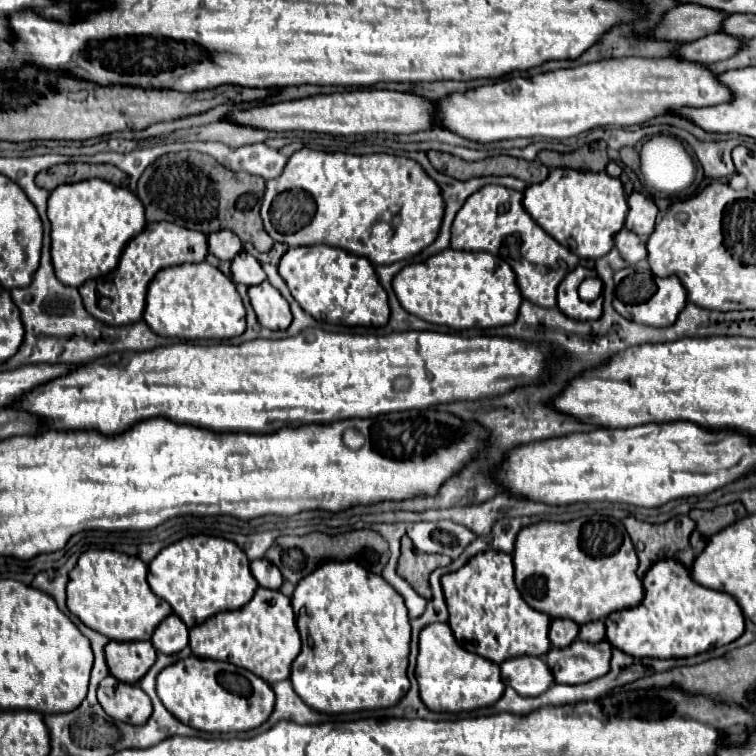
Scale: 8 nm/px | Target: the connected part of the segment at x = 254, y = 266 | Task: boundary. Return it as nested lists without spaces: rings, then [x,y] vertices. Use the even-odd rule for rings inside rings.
[[[245,251],[237,253],[235,259],[231,261],[231,273],[233,273],[235,283],[243,283],[247,287],[263,283],[267,279],[267,275],[263,273],[259,261],[253,255],[245,253]]]

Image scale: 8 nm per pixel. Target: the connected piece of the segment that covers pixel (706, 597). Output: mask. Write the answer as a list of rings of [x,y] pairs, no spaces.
[[[673,559],[655,563],[643,577],[643,587],[645,597],[637,607],[615,611],[605,621],[609,643],[627,655],[639,659],[691,657],[727,645],[743,633],[745,619],[737,601],[731,595],[697,585],[689,571]]]

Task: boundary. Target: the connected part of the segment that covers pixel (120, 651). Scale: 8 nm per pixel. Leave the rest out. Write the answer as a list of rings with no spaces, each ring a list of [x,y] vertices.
[[[109,641],[105,657],[115,679],[121,679],[121,683],[139,683],[155,663],[155,649],[149,641]]]

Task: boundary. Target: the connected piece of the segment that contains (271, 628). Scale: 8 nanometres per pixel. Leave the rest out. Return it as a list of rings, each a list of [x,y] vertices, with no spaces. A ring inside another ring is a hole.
[[[259,587],[255,597],[237,611],[217,613],[205,623],[195,625],[189,631],[189,645],[195,655],[203,659],[229,659],[237,667],[245,667],[265,679],[269,685],[289,677],[291,663],[301,651],[301,639],[291,611],[291,599],[281,591],[269,591]]]

